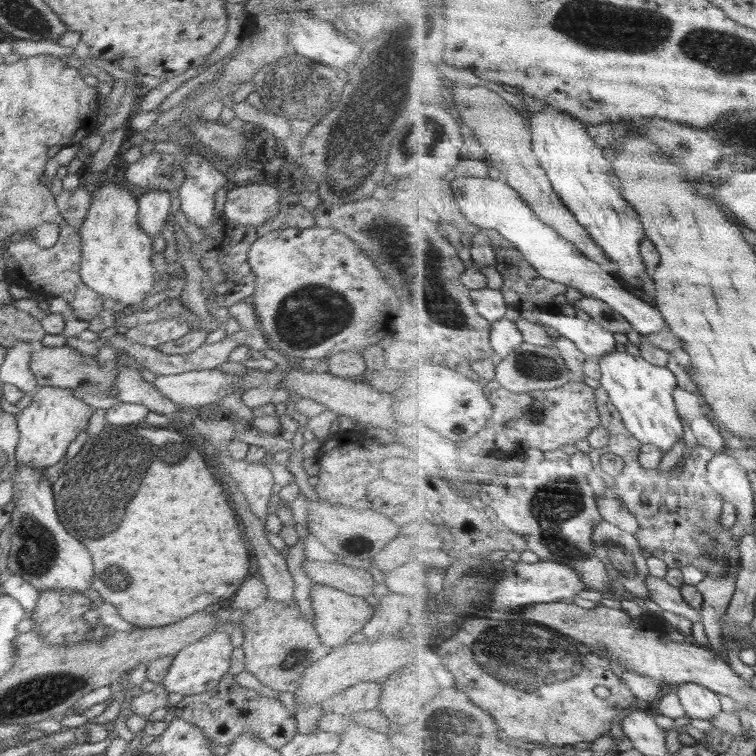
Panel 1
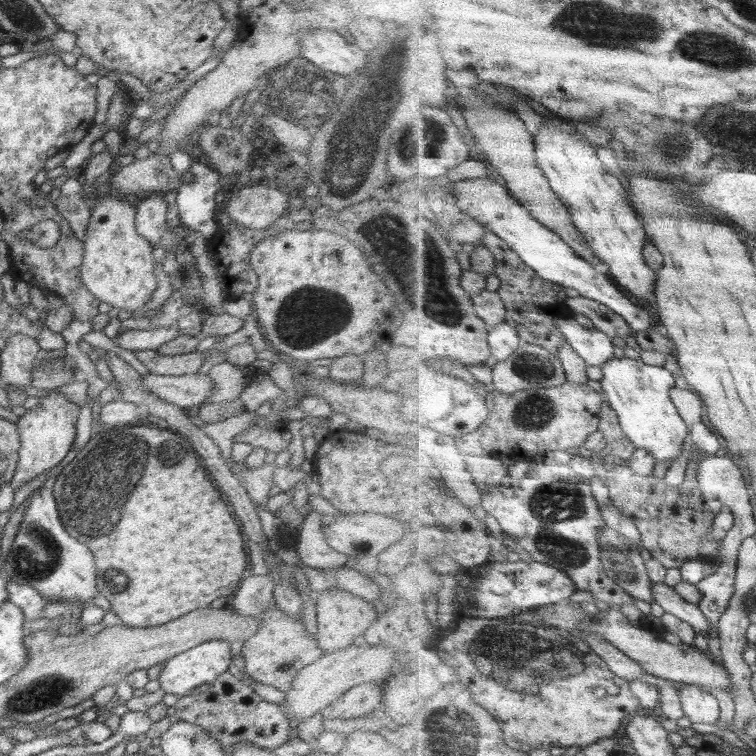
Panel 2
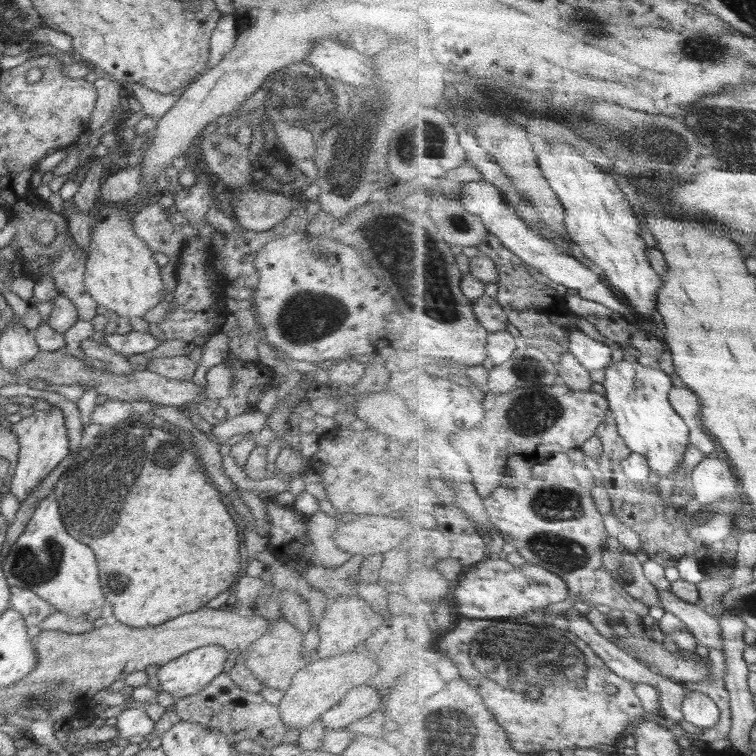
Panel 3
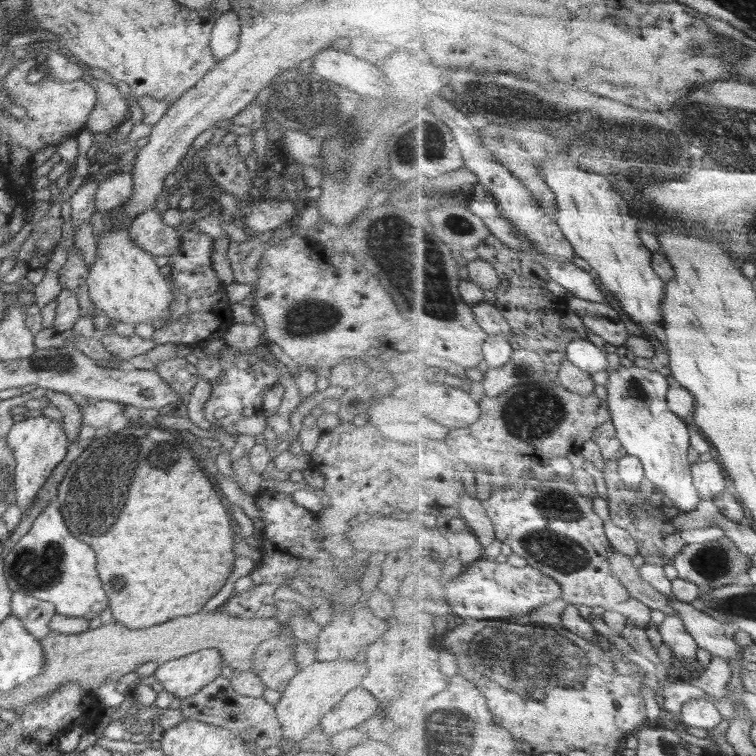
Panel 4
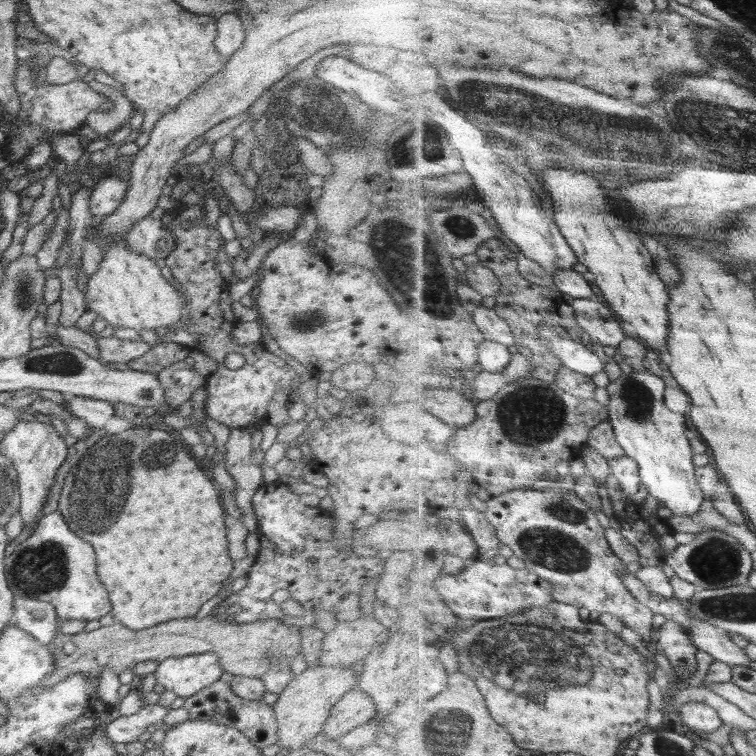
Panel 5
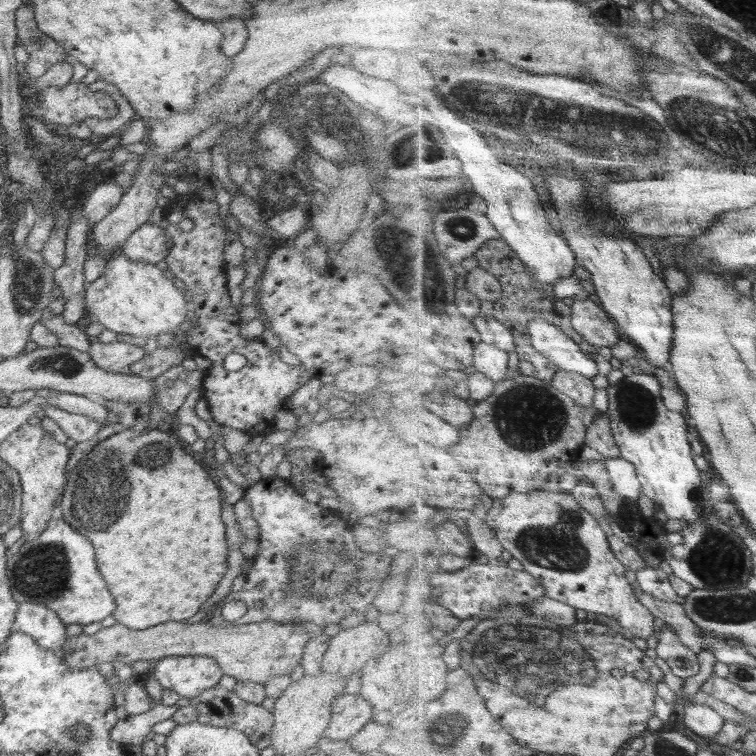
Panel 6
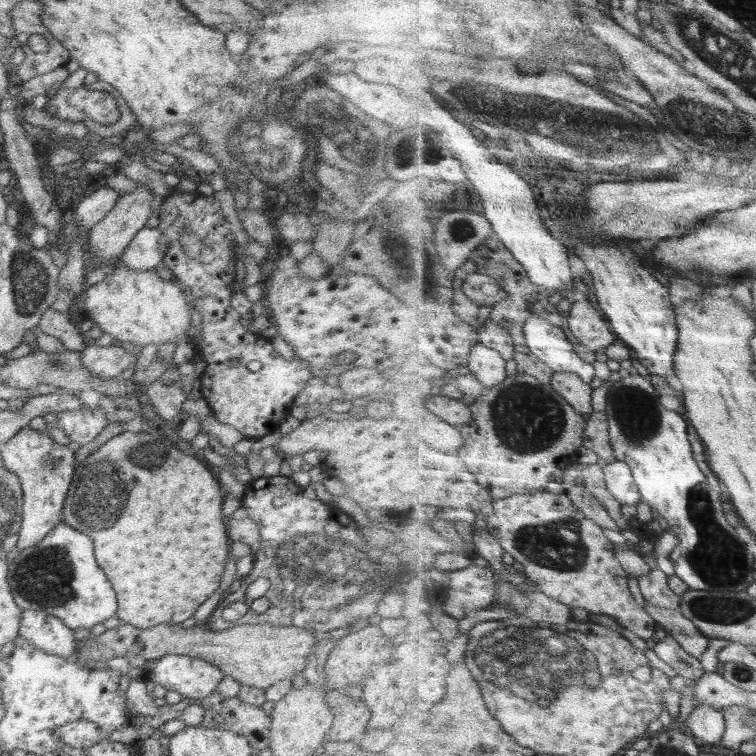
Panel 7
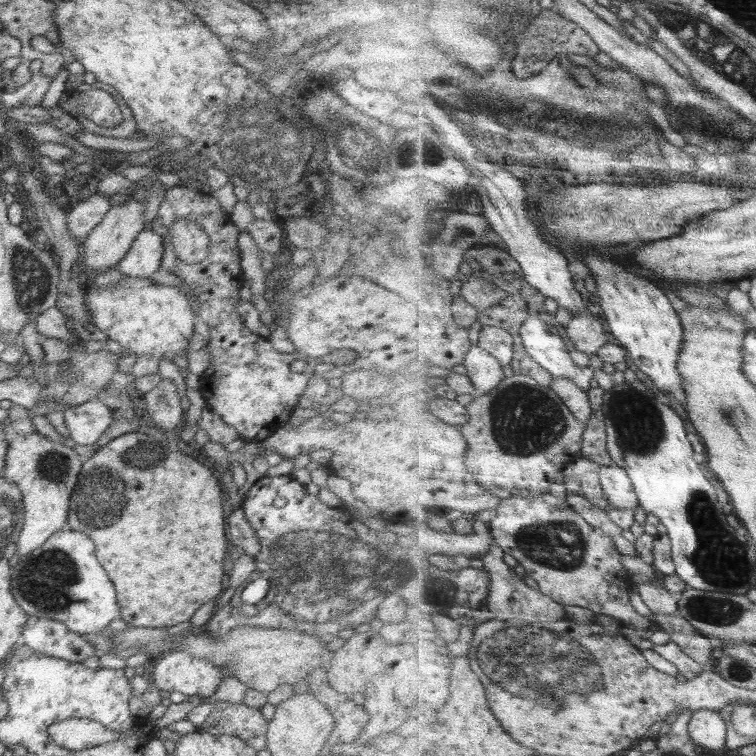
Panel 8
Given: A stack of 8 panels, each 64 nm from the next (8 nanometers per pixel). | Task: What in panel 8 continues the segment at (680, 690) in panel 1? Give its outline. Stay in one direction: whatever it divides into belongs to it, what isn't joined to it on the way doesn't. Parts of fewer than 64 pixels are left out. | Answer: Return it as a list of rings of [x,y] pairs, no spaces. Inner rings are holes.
[[[704,709],[693,714],[689,733],[702,751],[724,752],[727,748],[729,728],[721,711]]]

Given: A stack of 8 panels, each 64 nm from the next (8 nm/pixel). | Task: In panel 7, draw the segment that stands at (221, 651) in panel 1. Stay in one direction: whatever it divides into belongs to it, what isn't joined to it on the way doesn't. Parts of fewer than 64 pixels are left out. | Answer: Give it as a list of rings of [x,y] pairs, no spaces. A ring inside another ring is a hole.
[[[167,654],[153,661],[145,674],[150,684],[176,690],[186,699],[208,696],[225,678],[211,662],[182,654]]]

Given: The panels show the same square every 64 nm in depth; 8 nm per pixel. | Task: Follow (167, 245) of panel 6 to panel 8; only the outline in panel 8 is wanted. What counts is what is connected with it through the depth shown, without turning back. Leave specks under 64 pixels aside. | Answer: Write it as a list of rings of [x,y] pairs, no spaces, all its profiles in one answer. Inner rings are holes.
[[[144,228],[117,265],[123,276],[150,278],[160,269],[162,255],[163,238]]]

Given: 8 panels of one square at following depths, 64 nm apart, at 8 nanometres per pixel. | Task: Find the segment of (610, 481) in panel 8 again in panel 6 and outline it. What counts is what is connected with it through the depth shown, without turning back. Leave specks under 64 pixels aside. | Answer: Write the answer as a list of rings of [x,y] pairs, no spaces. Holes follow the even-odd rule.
[[[618,457],[606,459],[607,465],[613,480],[614,490],[620,496],[626,498],[626,503],[638,504],[642,498],[643,484],[638,476],[638,469],[634,462],[627,458]]]

